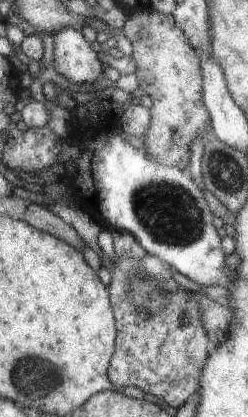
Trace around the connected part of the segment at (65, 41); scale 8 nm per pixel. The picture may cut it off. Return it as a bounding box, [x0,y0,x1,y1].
[53,27,104,85]

